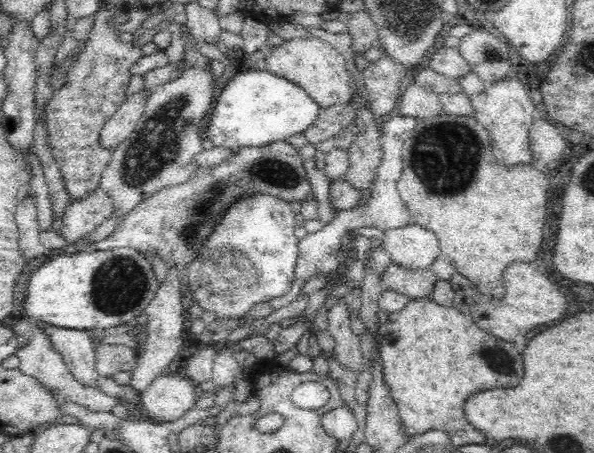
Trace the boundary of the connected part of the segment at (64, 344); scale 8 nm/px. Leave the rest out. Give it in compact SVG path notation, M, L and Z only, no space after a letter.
M34 321L51 340L51 346L61 354L70 373L82 384L97 388L95 349L85 330L64 329L49 323Z

